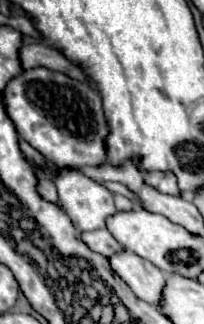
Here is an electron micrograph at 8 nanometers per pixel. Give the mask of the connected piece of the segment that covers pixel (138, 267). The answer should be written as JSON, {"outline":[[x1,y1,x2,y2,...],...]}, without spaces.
{"outline":[[130,250,112,254,110,266,132,288,138,298,158,306,160,292,164,288,164,272,160,268]]}

